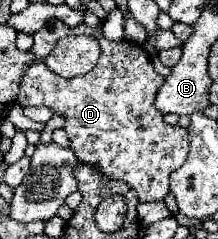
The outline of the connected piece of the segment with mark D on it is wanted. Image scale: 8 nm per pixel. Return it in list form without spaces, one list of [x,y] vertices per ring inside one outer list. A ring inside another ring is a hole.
[[[50,21],[32,37],[32,53],[38,63],[22,75],[18,103],[22,107],[46,105],[54,109],[54,113],[62,113],[66,117],[64,129],[70,137],[70,147],[82,163],[94,163],[108,175],[114,175],[114,179],[130,183],[140,201],[162,201],[168,195],[170,173],[186,161],[188,133],[180,125],[166,125],[162,113],[154,109],[152,101],[158,87],[164,83],[164,77],[156,75],[150,57],[134,43],[108,41],[100,29],[86,25],[72,29],[60,21]],[[68,35],[90,35],[98,39],[102,53],[90,73],[62,79],[40,61]]]

